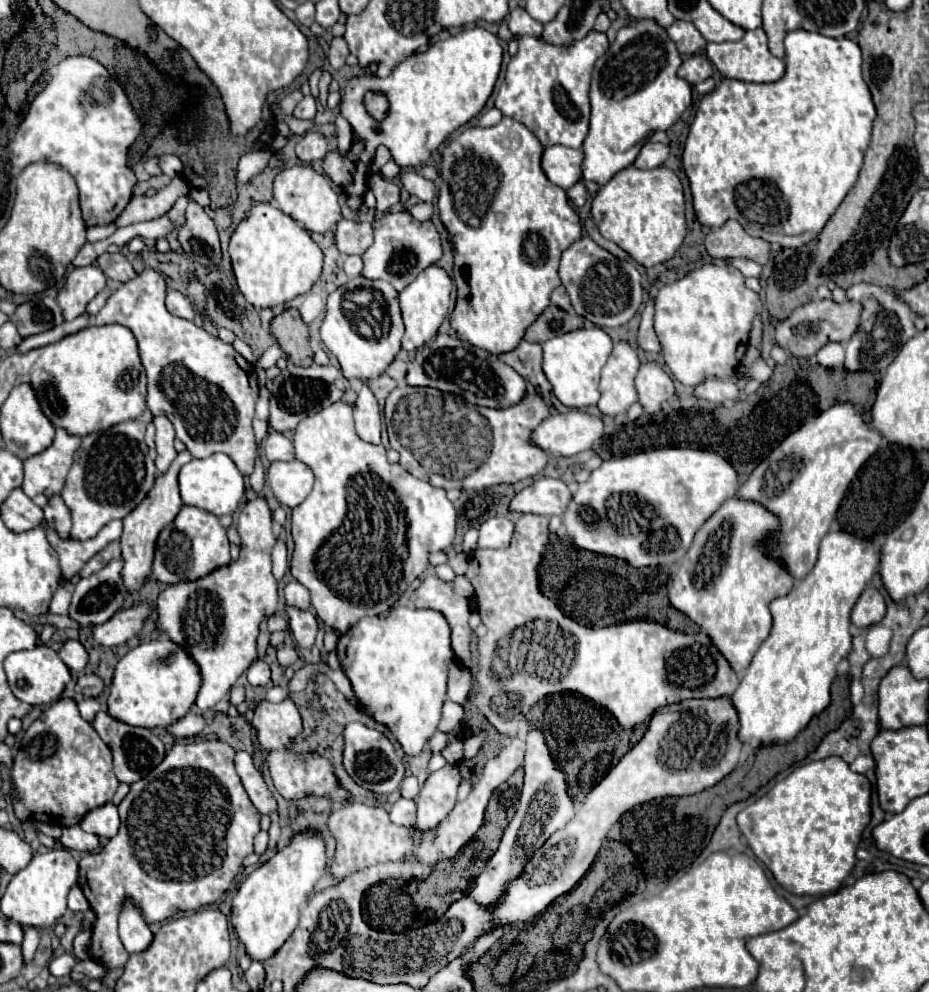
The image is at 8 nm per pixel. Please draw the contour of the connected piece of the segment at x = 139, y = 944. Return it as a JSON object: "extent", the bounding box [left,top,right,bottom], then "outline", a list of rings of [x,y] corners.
{"extent":[118,900,154,954],"outline":[[[124,900],[118,924],[120,924],[120,940],[130,954],[144,952],[150,946],[150,942],[154,938],[152,930],[144,922],[140,908],[132,900]]]}

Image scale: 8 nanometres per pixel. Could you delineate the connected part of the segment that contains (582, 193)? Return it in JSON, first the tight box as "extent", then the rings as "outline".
{"extent":[568,182,588,208],"outline":[[[578,182],[578,184],[574,184],[568,192],[568,198],[572,200],[572,204],[576,206],[576,208],[582,208],[584,204],[586,204],[586,198],[588,198],[588,192],[586,192],[586,188],[584,188],[584,184],[582,182]]]}

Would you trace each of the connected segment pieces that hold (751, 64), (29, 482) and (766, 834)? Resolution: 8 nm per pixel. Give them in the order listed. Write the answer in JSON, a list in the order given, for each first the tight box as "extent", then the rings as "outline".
[{"extent":[706,28,784,82],"outline":[[[762,28],[756,30],[748,30],[744,34],[742,40],[738,42],[708,42],[706,46],[706,54],[712,60],[712,64],[720,70],[722,76],[726,78],[736,78],[736,80],[744,80],[744,82],[774,82],[778,78],[782,78],[784,74],[784,60],[776,58],[774,54],[770,54],[768,44],[766,44],[766,32]]]},{"extent":[22,428,80,498],"outline":[[[58,428],[54,442],[46,450],[24,460],[22,490],[30,498],[36,494],[46,494],[46,496],[58,494],[66,482],[78,446],[80,446],[80,436],[72,436],[64,428]]]},{"extent":[736,756,872,896],"outline":[[[830,756],[824,760],[802,764],[792,770],[766,796],[746,806],[736,820],[754,856],[766,864],[774,880],[784,890],[792,894],[822,896],[842,888],[844,878],[854,868],[856,848],[862,838],[862,830],[870,822],[870,792],[872,788],[866,776],[852,772],[842,758]]]}]

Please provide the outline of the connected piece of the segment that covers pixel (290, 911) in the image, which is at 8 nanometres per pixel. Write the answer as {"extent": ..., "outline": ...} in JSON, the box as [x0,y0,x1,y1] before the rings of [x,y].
{"extent":[232,828,326,960],"outline":[[[314,828],[296,832],[290,842],[268,862],[248,874],[232,900],[232,924],[246,952],[254,960],[270,958],[294,932],[298,908],[308,900],[316,882],[326,872],[326,840]]]}

